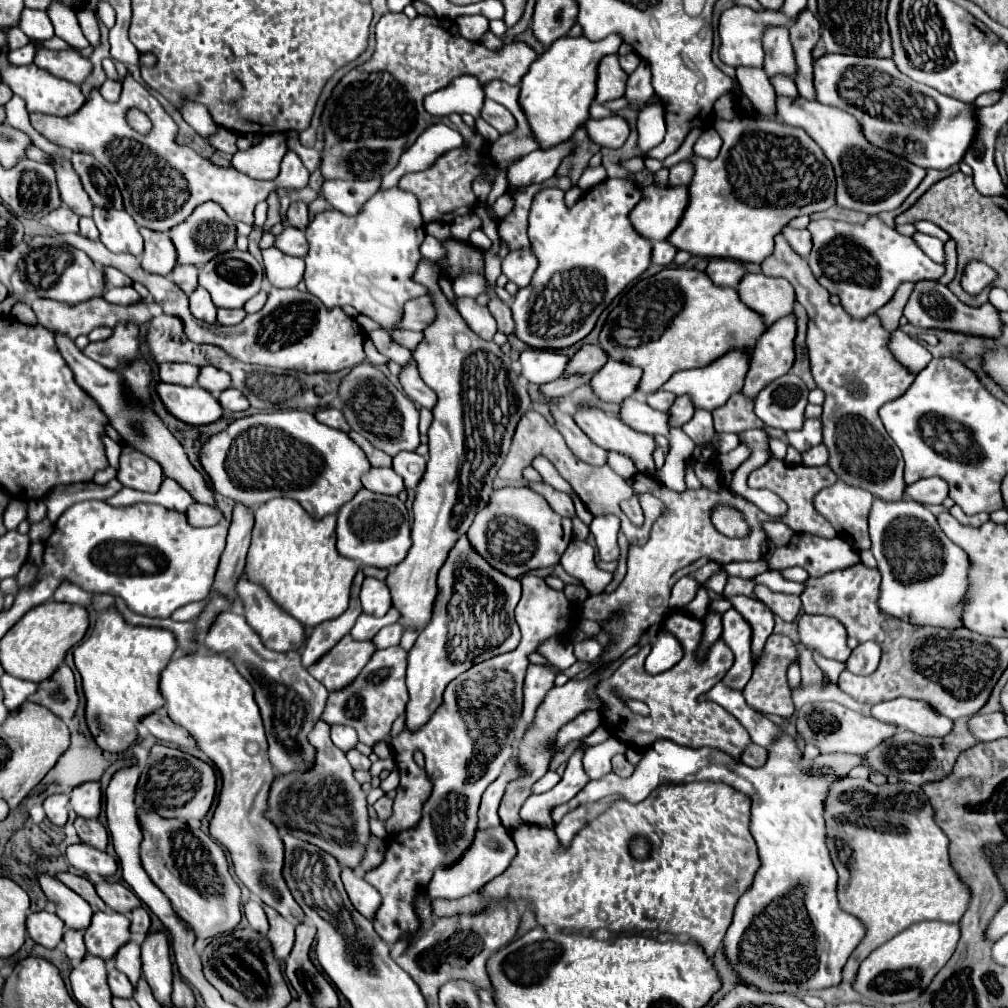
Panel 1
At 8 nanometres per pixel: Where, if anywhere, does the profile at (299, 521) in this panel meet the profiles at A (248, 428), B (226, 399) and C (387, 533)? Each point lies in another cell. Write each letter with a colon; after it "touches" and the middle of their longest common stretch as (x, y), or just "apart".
A: touches (298, 503)
B: apart
C: touches (338, 550)

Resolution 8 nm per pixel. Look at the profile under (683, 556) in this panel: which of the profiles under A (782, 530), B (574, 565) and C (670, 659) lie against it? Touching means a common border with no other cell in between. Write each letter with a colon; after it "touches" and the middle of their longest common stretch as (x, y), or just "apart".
A: touches (762, 528)
B: touches (596, 594)
C: touches (653, 625)

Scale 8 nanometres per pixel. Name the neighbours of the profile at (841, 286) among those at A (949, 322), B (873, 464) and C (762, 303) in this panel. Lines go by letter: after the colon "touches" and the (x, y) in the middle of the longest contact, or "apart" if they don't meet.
A: touches (926, 279)
B: touches (816, 278)
C: apart

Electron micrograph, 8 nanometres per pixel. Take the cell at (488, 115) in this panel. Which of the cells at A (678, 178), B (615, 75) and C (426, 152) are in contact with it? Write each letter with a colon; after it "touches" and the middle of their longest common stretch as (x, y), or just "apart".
A: apart
B: apart
C: apart

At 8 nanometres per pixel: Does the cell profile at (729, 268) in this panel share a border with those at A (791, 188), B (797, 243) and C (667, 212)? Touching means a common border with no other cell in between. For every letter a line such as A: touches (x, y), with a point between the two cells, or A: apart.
A: touches (726, 259)
B: apart
C: apart

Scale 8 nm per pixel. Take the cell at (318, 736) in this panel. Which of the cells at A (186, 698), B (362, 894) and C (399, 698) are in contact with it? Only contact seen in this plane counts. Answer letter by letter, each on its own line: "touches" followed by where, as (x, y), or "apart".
A: touches (268, 807)
B: touches (350, 867)
C: touches (326, 721)

